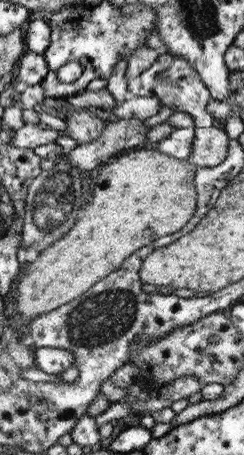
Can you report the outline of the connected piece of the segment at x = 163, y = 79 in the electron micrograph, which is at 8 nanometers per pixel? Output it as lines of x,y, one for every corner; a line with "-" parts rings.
169,53
159,55
147,70
128,80
127,90
129,96
153,96
162,102
162,107
169,107
176,112
187,112
187,115
191,115
195,121
193,122
194,128
211,128
211,126
220,124
209,114
209,111
205,110
212,96
194,69
193,63
185,59
177,59

